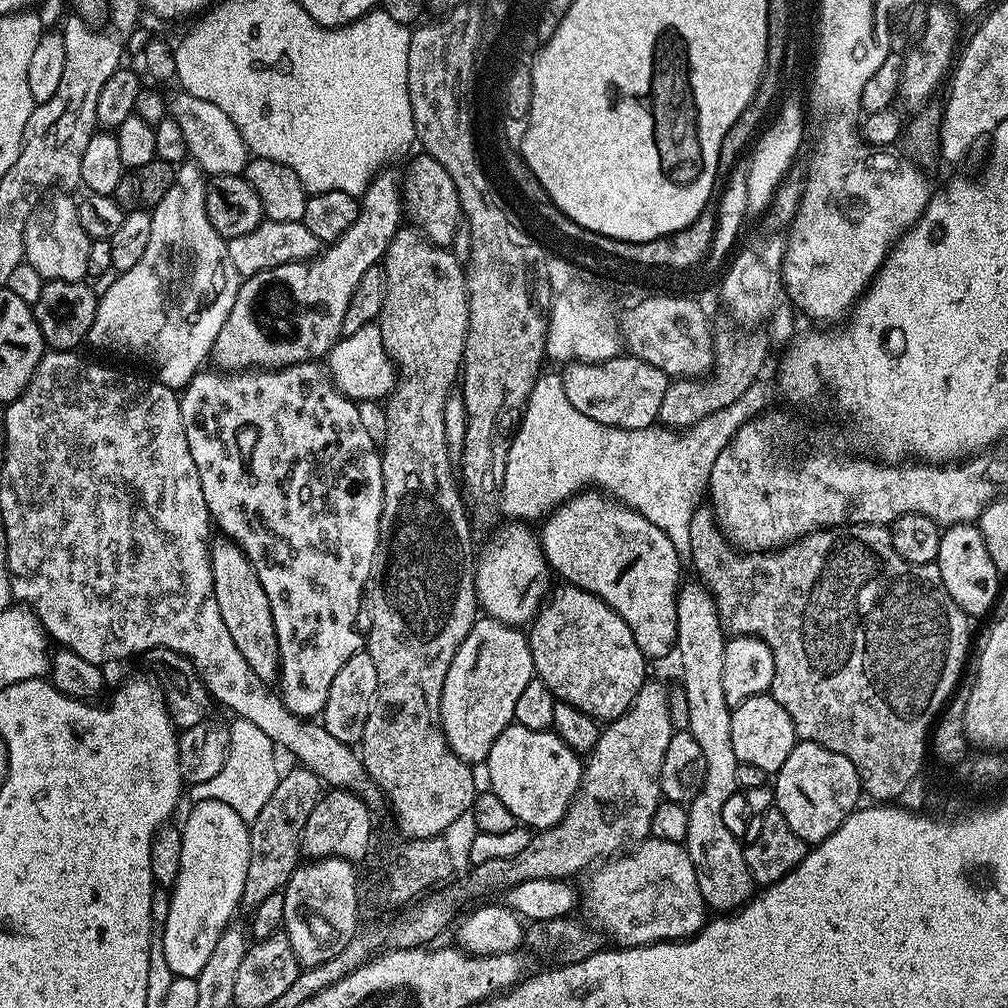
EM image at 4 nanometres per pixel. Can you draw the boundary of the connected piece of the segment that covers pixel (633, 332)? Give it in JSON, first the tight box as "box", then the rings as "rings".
{"box":[618,294,714,381],"rings":[[[665,294],[659,300],[649,300],[648,304],[643,304],[634,314],[627,315],[627,319],[620,322],[618,327],[623,347],[631,355],[650,366],[658,366],[658,370],[662,370],[670,378],[695,381],[697,378],[707,377],[713,371],[714,329],[708,325],[708,316],[704,313],[703,306],[684,295],[688,294]]]}

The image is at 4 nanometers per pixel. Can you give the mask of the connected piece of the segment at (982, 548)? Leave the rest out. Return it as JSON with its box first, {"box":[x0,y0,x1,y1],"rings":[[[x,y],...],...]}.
{"box":[934,523,1002,618],"rings":[[[975,523],[949,524],[941,531],[934,568],[950,598],[970,618],[984,616],[995,606],[1002,576],[990,559],[990,550],[986,550],[986,542]]]}

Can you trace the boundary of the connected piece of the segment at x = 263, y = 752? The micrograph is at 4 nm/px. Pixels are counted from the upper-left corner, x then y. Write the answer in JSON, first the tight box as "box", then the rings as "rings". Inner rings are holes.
{"box":[188,717,280,822],"rings":[[[240,717],[231,722],[232,724],[229,723],[228,726],[228,733],[231,736],[230,750],[227,751],[222,770],[208,782],[191,785],[188,795],[190,794],[193,803],[210,800],[222,802],[230,806],[240,818],[251,822],[266,806],[270,795],[274,794],[280,777],[280,769],[278,770],[274,758],[276,746],[254,722],[247,722]]]}

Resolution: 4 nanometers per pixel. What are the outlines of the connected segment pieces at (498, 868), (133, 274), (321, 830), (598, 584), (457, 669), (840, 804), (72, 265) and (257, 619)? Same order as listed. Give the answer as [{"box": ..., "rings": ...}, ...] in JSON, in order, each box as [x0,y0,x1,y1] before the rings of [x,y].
[{"box":[467,679,674,896],"rings":[[[649,679],[645,682],[642,690],[638,690],[634,702],[630,702],[628,709],[601,731],[598,742],[592,747],[584,764],[580,788],[576,792],[576,797],[572,799],[572,804],[568,808],[568,813],[562,818],[562,822],[552,828],[537,831],[528,848],[514,858],[475,865],[467,873],[470,895],[488,896],[491,892],[500,894],[520,882],[526,882],[527,879],[567,881],[573,878],[572,876],[578,875],[580,871],[583,873],[591,869],[597,862],[607,861],[649,839],[655,810],[662,801],[660,794],[662,758],[666,758],[666,746],[670,746],[670,738],[674,731],[668,704],[669,691],[669,685],[659,684],[656,680]]]},{"box":[87,162,242,389],"rings":[[[185,162],[176,168],[176,177],[170,190],[164,192],[162,202],[151,209],[150,239],[138,266],[119,273],[116,281],[96,302],[94,322],[88,331],[87,343],[104,352],[117,352],[120,356],[137,356],[153,368],[155,379],[167,388],[184,389],[205,367],[211,357],[214,338],[226,323],[226,314],[234,306],[242,278],[230,262],[228,241],[219,236],[207,217],[206,173],[195,162]]]},{"box":[300,788,372,862],"rings":[[[347,788],[325,791],[310,818],[306,818],[300,839],[301,853],[308,860],[329,860],[336,856],[339,860],[359,862],[372,844],[372,812],[363,798]]]},{"box":[538,490,682,657],"rings":[[[599,490],[576,493],[563,504],[556,505],[543,517],[542,523],[544,525],[538,528],[538,539],[549,569],[555,575],[557,572],[563,583],[586,590],[613,608],[622,622],[630,626],[630,634],[634,636],[634,642],[644,657],[671,657],[676,647],[676,593],[682,583],[682,557],[674,550],[674,542],[670,542],[670,538],[666,538],[666,534],[654,526],[654,522],[646,522],[642,514]]]},{"box":[440,614,535,766],"rings":[[[487,614],[472,623],[470,634],[466,634],[454,662],[450,662],[450,670],[446,670],[440,699],[440,725],[458,758],[473,766],[487,761],[498,734],[513,723],[514,706],[534,679],[535,670],[527,635],[519,627],[493,620]]]},{"box":[774,740,862,846],"rings":[[[809,740],[797,742],[794,750],[790,750],[790,758],[786,758],[786,762],[774,776],[775,811],[780,812],[786,822],[790,822],[790,830],[794,830],[794,834],[798,834],[798,838],[802,838],[809,846],[821,844],[826,838],[830,838],[830,834],[834,834],[834,830],[842,826],[846,817],[857,811],[861,803],[860,796],[862,797],[862,789],[858,770],[854,770],[854,762],[834,750],[826,750],[826,746],[818,746]]]},{"box":[24,195,93,282],"rings":[[[60,195],[64,196],[56,196],[52,201],[49,199],[43,207],[33,212],[28,220],[24,239],[24,259],[30,266],[34,266],[34,270],[38,270],[45,282],[83,281],[88,276],[90,246],[93,239],[86,234],[86,230],[82,230],[82,222],[76,213],[77,201],[68,197],[71,195]]]},{"box":[210,539,280,681],"rings":[[[219,539],[211,541],[210,551],[214,598],[218,598],[218,611],[222,614],[222,622],[226,622],[226,630],[230,630],[230,638],[234,638],[234,646],[238,646],[242,658],[246,658],[250,670],[254,670],[258,678],[275,681],[280,671],[280,655],[270,598],[266,598],[266,590],[262,590],[262,582],[258,582],[258,574],[242,549],[232,540]]]}]

